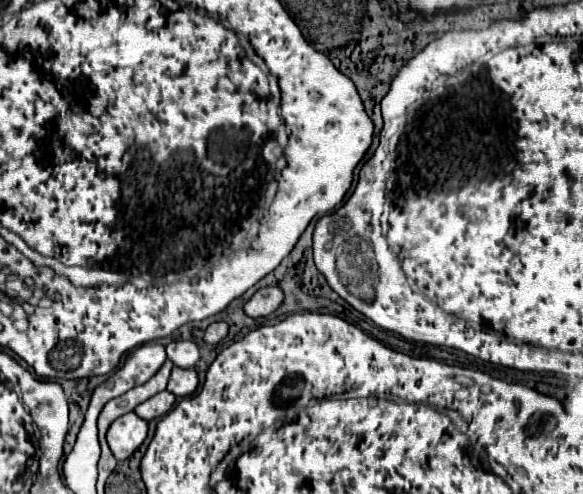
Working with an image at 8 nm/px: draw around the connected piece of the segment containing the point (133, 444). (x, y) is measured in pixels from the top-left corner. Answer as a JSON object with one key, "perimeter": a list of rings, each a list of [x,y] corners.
{"perimeter":[[[125,413],[115,419],[107,431],[107,445],[117,461],[127,459],[141,447],[147,437],[147,421],[139,419],[135,413]]]}

